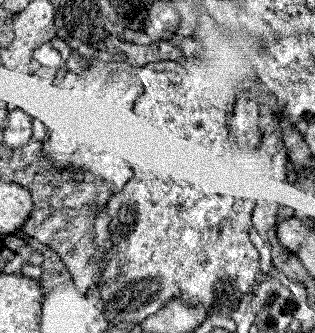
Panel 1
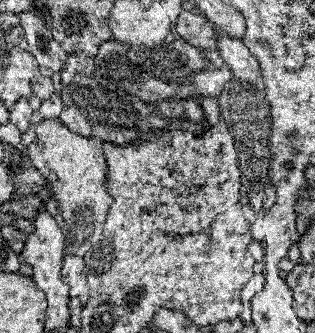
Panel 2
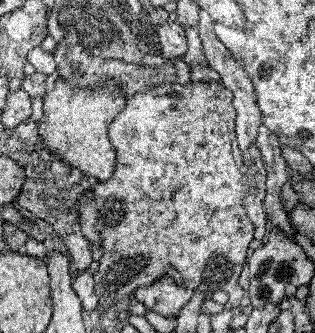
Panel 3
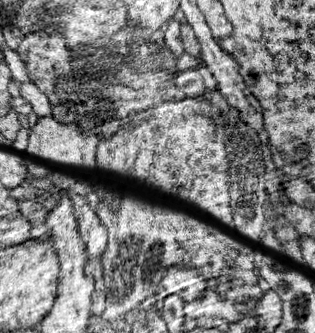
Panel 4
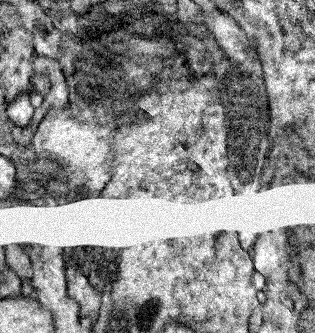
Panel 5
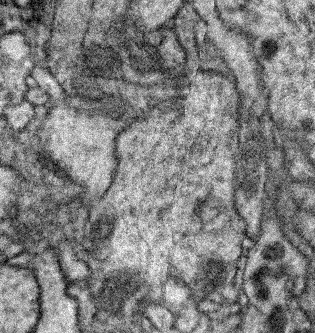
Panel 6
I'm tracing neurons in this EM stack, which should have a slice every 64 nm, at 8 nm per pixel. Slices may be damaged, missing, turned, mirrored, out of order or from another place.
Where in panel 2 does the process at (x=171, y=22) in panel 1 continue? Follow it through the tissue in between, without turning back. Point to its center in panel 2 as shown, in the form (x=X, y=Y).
(x=170, y=6)

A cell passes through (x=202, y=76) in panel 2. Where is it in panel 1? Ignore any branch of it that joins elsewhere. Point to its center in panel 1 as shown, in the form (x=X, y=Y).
(x=189, y=12)

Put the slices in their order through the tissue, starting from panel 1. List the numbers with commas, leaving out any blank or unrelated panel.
1, 3, 6, 4, 5, 2

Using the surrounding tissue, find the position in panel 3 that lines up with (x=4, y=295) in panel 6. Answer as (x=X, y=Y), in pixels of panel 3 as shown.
(x=19, y=291)

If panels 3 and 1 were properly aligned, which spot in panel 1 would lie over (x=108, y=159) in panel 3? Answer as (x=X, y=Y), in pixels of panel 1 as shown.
(x=122, y=175)

